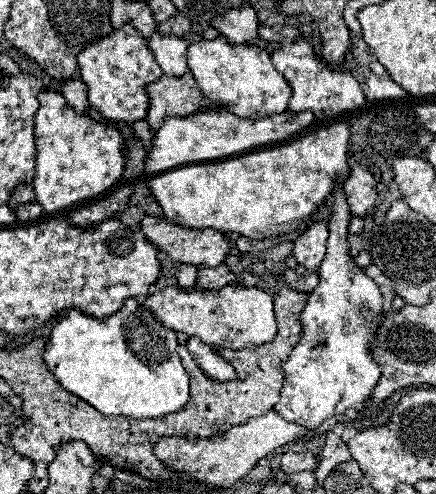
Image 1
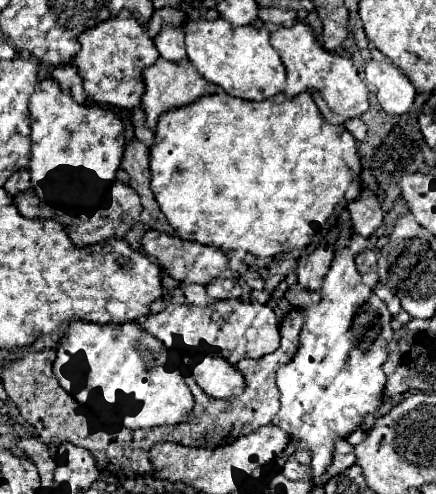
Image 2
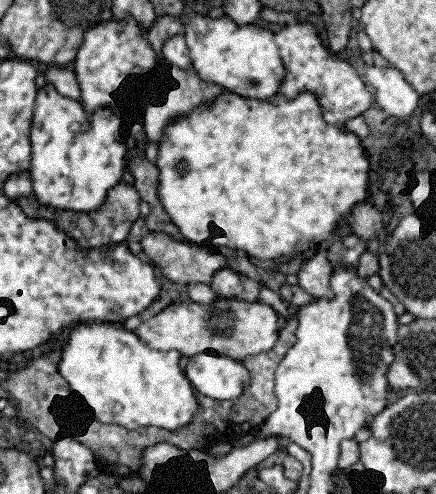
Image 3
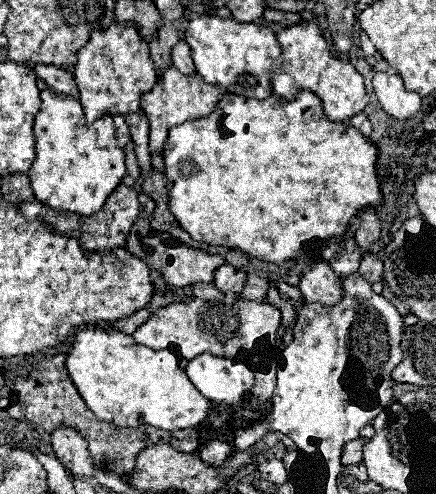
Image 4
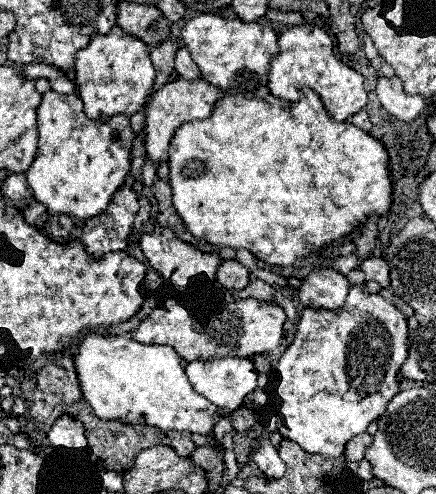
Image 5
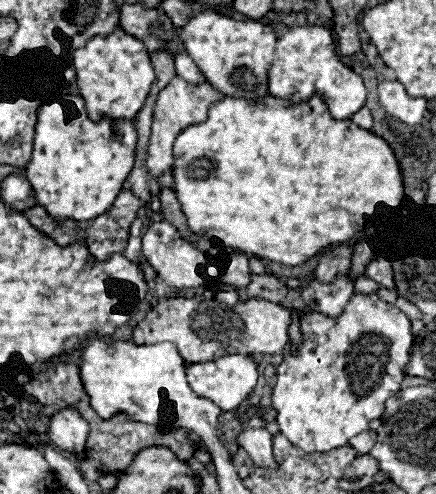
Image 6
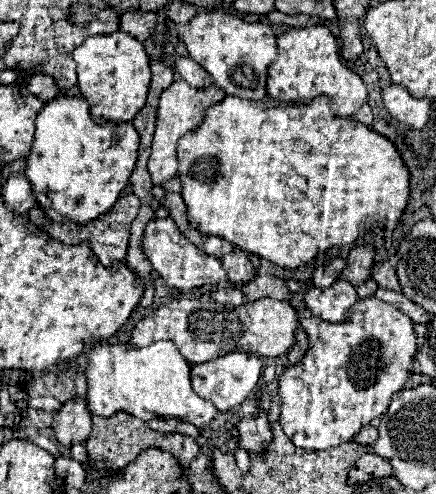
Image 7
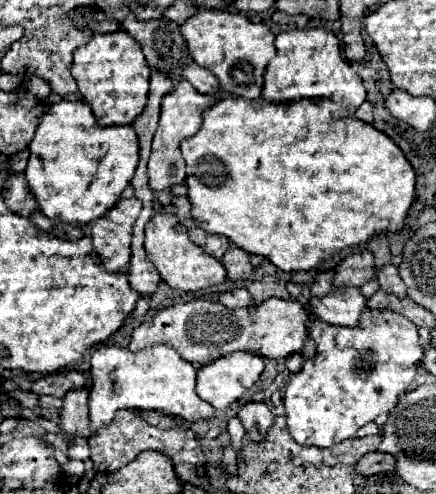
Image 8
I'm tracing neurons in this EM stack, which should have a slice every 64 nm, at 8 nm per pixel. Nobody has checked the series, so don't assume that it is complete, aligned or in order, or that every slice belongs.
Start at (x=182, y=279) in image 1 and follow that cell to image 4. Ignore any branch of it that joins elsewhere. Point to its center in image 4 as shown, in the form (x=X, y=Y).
(x=208, y=292)

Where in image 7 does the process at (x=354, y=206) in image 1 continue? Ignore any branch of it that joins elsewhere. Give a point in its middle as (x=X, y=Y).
(x=360, y=261)

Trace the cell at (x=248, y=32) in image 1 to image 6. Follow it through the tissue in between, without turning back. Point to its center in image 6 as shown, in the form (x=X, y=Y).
(x=255, y=5)

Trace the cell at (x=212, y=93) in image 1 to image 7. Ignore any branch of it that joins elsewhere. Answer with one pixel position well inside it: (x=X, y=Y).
(x=237, y=54)

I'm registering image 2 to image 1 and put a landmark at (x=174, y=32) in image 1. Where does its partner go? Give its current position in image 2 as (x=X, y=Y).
(x=170, y=15)

